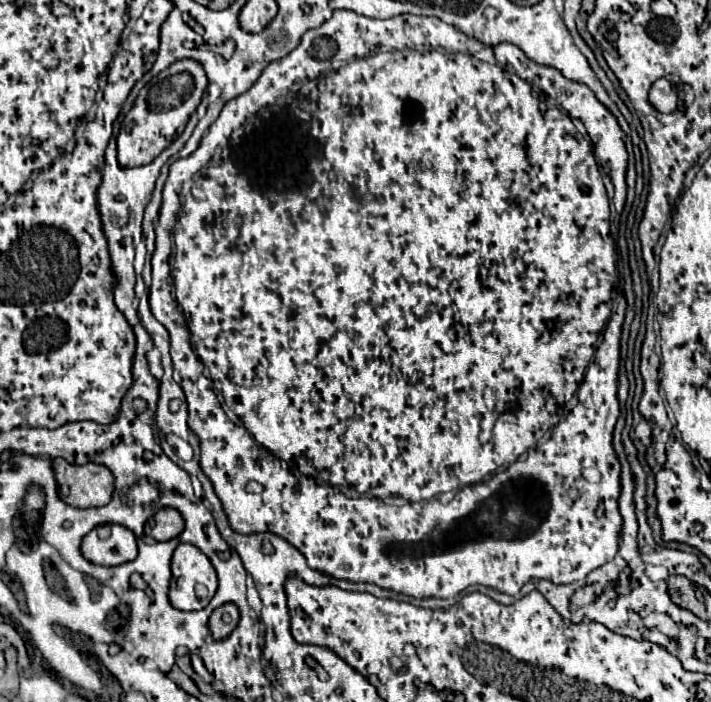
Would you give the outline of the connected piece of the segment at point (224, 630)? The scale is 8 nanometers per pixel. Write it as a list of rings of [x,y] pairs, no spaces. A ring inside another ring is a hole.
[[[225,603],[217,607],[209,617],[209,631],[215,641],[225,639],[239,623],[239,609],[233,603]]]

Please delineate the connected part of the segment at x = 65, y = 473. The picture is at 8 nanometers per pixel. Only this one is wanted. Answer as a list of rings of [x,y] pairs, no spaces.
[[[53,459],[51,463],[59,485],[69,487],[65,503],[71,507],[103,507],[113,495],[113,473],[105,465],[85,463],[71,465],[65,459]]]

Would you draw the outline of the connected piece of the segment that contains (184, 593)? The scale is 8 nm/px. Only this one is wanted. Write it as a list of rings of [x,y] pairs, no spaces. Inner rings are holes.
[[[179,543],[171,559],[171,573],[173,577],[169,585],[169,601],[175,609],[197,611],[197,609],[207,607],[207,603],[213,599],[217,591],[217,573],[207,555],[203,555],[195,545]]]

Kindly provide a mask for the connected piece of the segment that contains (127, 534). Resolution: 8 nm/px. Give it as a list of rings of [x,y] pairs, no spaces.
[[[111,525],[111,535],[101,539],[97,529],[89,531],[81,541],[81,555],[95,565],[121,565],[137,557],[135,535],[123,525]]]

